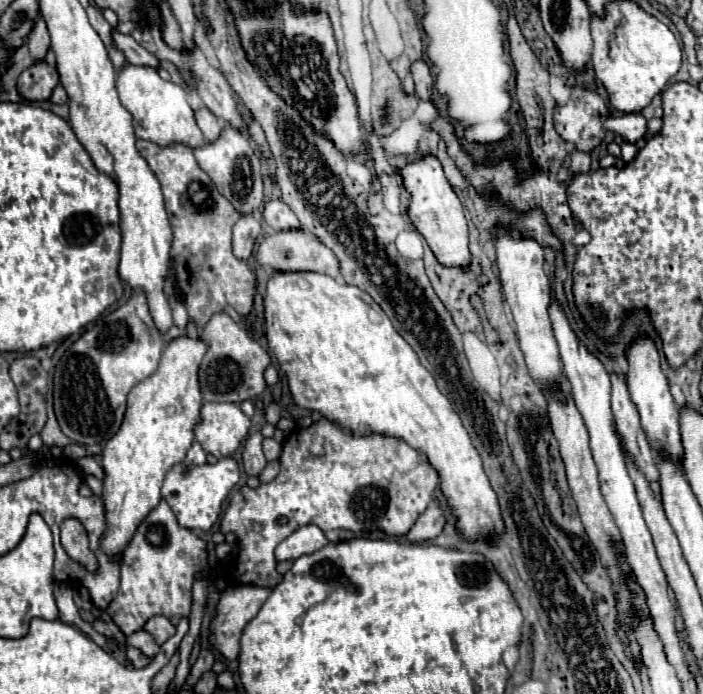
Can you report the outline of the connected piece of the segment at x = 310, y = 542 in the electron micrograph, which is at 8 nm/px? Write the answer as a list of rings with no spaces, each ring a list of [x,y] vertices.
[[[306,525],[294,531],[276,547],[276,561],[294,561],[302,555],[316,553],[328,543],[324,533],[316,525]]]

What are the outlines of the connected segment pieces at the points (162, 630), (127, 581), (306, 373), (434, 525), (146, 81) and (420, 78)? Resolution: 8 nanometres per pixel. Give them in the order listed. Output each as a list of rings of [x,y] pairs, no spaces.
[[[148,621],[144,625],[144,631],[148,631],[158,645],[162,645],[162,643],[166,643],[174,635],[176,627],[170,621]]]
[[[162,499],[148,517],[138,525],[134,537],[122,555],[120,589],[110,601],[106,613],[124,635],[130,635],[154,617],[164,615],[174,625],[192,611],[192,585],[200,573],[208,569],[206,541],[196,537],[190,529],[178,525],[172,509]]]
[[[272,271],[264,293],[264,317],[268,349],[280,361],[296,405],[322,413],[326,419],[354,435],[392,435],[404,439],[410,447],[424,451],[440,475],[442,491],[458,517],[462,535],[476,539],[504,531],[496,493],[488,483],[480,455],[472,447],[460,417],[452,411],[452,403],[438,391],[436,381],[420,365],[418,355],[398,335],[392,321],[366,291],[352,285],[340,285],[332,277],[314,271]]]
[[[436,499],[430,501],[428,509],[418,517],[418,521],[414,523],[414,527],[408,531],[408,539],[410,541],[428,541],[428,539],[434,539],[442,533],[446,525],[446,515],[442,511],[442,507],[438,505]]]
[[[124,65],[116,73],[116,89],[122,105],[132,113],[138,139],[146,139],[156,145],[170,145],[172,141],[178,141],[192,149],[204,143],[202,131],[196,125],[194,111],[188,103],[186,91],[180,85],[162,79],[154,67]]]
[[[420,59],[412,65],[412,75],[414,75],[414,93],[420,99],[430,99],[432,95],[432,87],[434,87],[434,79],[430,73],[430,67]]]

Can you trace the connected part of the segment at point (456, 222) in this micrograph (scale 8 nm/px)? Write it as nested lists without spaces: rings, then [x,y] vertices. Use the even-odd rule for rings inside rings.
[[[424,155],[422,159],[402,167],[400,175],[402,175],[404,187],[410,193],[408,217],[412,219],[416,231],[426,239],[434,257],[444,267],[468,269],[472,263],[472,255],[468,249],[468,223],[464,217],[462,203],[452,191],[452,185],[448,183],[440,161],[434,155]]]

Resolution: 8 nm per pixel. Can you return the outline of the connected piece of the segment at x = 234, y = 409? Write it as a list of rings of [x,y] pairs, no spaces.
[[[204,403],[202,423],[196,427],[196,441],[214,457],[232,455],[250,429],[248,415],[238,403]]]

